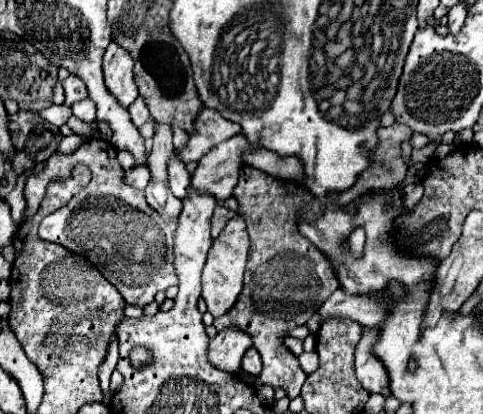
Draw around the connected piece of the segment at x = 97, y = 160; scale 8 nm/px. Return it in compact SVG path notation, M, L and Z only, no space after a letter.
M87 139L71 155L55 151L45 161L43 171L29 175L25 183L27 211L23 215L23 221L37 213L47 183L51 179L61 179L69 175L75 163L85 163L91 169L93 177L89 183L89 191L79 191L65 207L61 207L53 215L47 215L39 225L39 237L59 243L69 251L87 257L101 271L101 275L117 287L125 303L137 307L151 303L157 291L167 291L171 285L177 285L171 251L177 219L175 223L163 223L163 219L159 219L159 215L155 215L155 211L147 207L145 193L123 183L123 167L117 161L117 149L109 141Z

